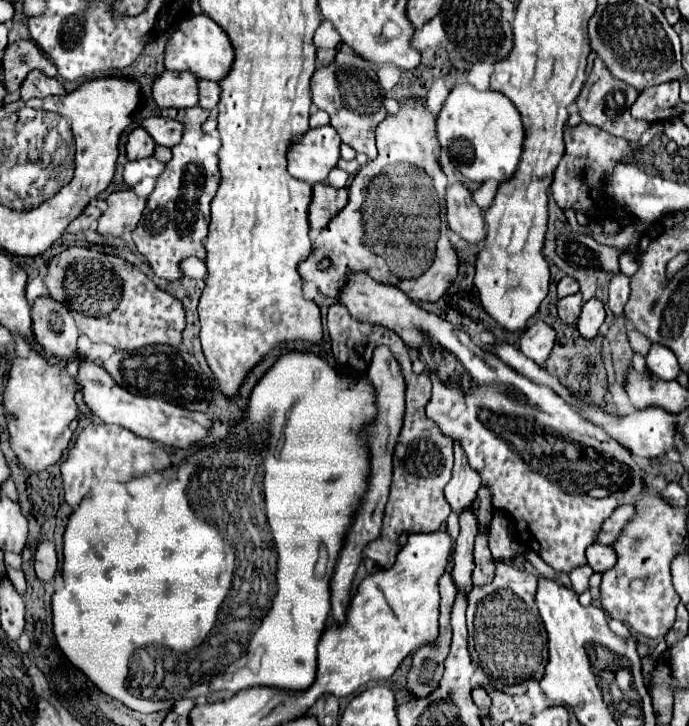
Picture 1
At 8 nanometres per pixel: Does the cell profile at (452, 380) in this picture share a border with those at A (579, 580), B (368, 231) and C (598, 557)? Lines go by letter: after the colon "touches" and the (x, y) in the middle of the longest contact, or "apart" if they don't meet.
A: touches (576, 567)
B: touches (377, 281)
C: touches (585, 552)

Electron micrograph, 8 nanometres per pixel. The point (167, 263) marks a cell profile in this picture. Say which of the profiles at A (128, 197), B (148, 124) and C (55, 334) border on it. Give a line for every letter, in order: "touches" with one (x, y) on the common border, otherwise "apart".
A: touches (140, 217)
B: touches (180, 139)
C: apart

